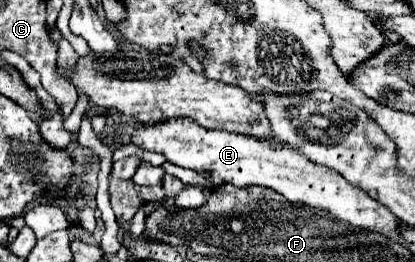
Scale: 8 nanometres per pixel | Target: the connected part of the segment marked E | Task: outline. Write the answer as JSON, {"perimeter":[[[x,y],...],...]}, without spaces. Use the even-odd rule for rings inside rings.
{"perimeter":[[[171,119],[157,127],[137,125],[133,129],[133,143],[147,151],[165,155],[167,161],[173,165],[195,171],[211,171],[211,181],[215,185],[223,185],[223,183],[233,183],[237,187],[263,185],[285,195],[285,199],[289,201],[301,201],[311,207],[325,209],[353,227],[377,231],[387,235],[389,239],[399,239],[399,231],[397,231],[399,221],[393,213],[387,211],[385,205],[371,199],[363,189],[349,185],[337,171],[315,165],[305,155],[289,147],[273,149],[259,139],[227,133],[227,131],[209,131],[189,119]]]}

